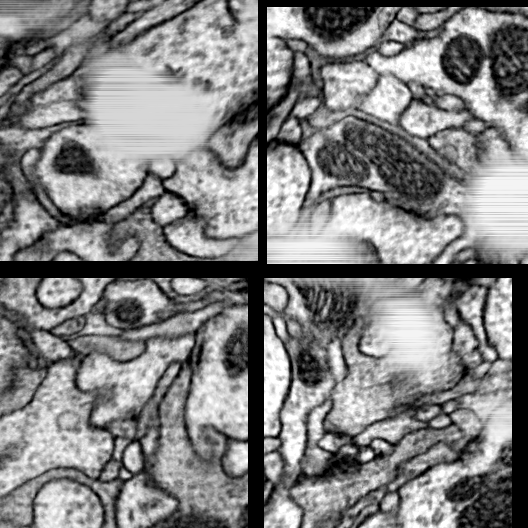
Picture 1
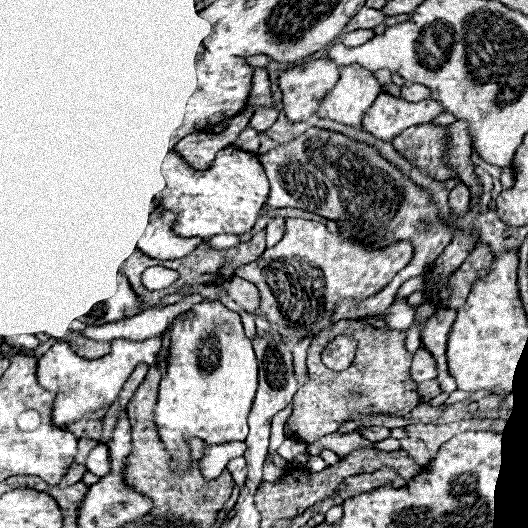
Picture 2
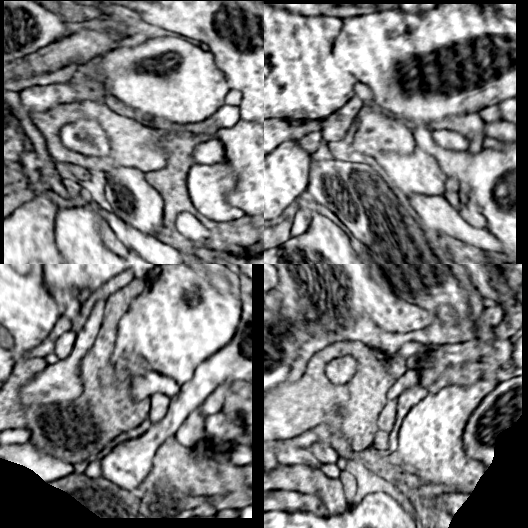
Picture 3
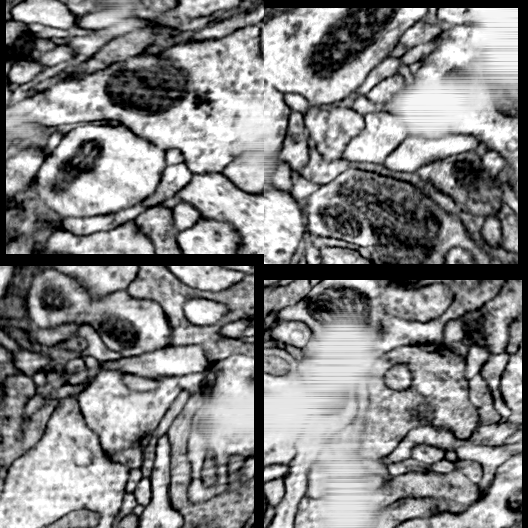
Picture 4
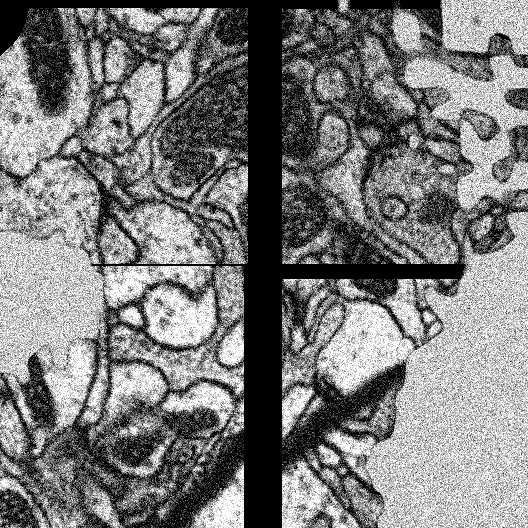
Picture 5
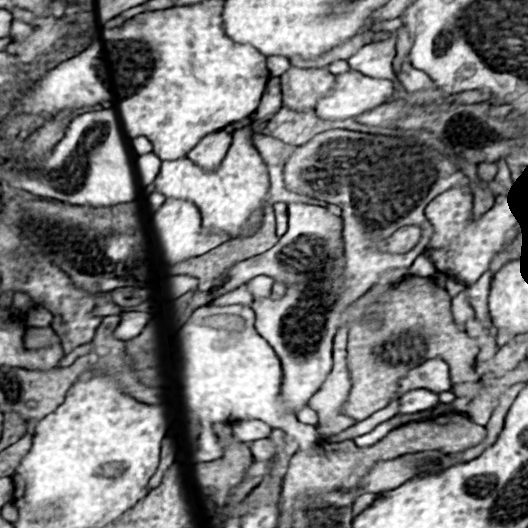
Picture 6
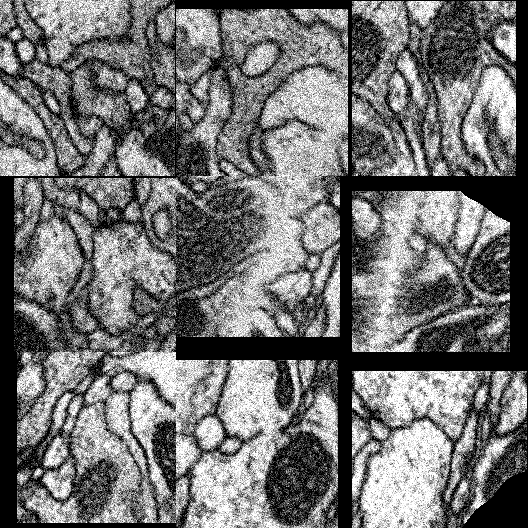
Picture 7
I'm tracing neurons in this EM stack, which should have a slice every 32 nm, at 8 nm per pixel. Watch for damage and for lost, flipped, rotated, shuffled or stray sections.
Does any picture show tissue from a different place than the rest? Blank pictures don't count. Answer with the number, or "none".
none

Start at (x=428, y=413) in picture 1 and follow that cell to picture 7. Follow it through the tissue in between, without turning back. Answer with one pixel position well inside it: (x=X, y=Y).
(x=55, y=455)

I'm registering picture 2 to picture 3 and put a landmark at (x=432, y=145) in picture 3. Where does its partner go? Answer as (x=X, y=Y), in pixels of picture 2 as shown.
(x=347, y=52)

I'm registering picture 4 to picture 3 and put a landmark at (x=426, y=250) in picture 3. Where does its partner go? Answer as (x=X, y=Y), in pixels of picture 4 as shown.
(x=416, y=201)

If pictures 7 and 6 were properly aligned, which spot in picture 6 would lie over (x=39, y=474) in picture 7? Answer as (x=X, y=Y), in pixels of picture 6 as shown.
(x=445, y=394)

